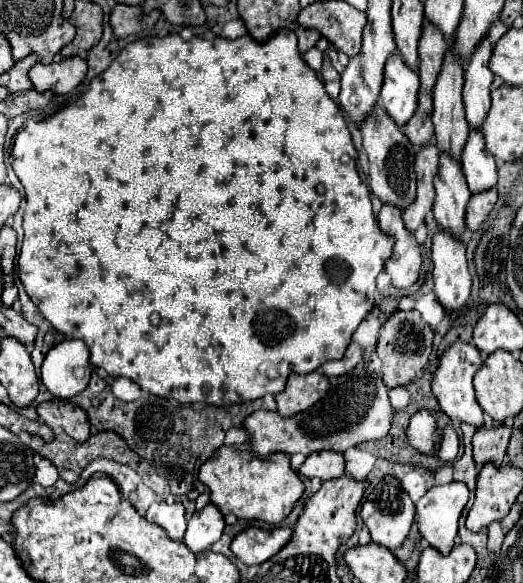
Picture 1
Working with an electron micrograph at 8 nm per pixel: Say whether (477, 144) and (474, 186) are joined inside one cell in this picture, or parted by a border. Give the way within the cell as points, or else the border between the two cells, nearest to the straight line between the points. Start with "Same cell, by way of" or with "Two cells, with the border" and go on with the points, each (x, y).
Same cell, by way of (478, 162), (485, 178)

